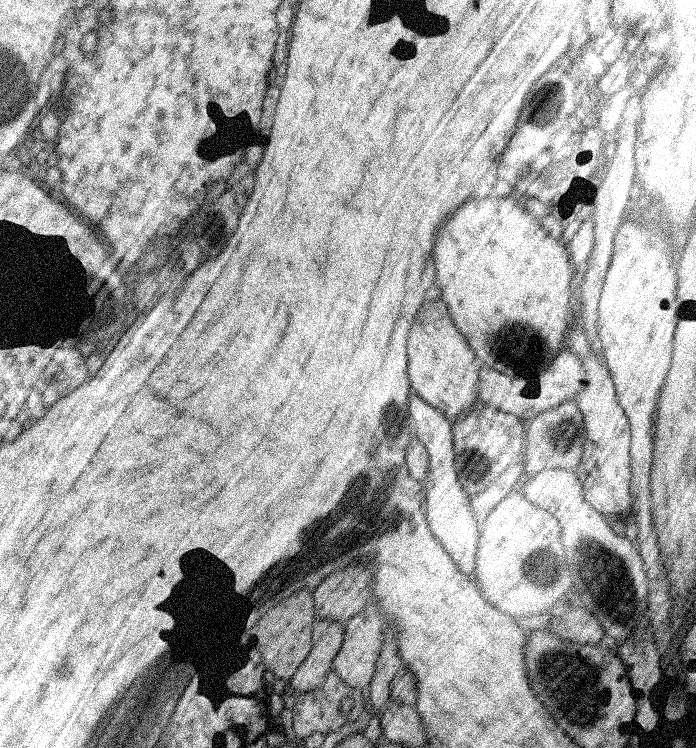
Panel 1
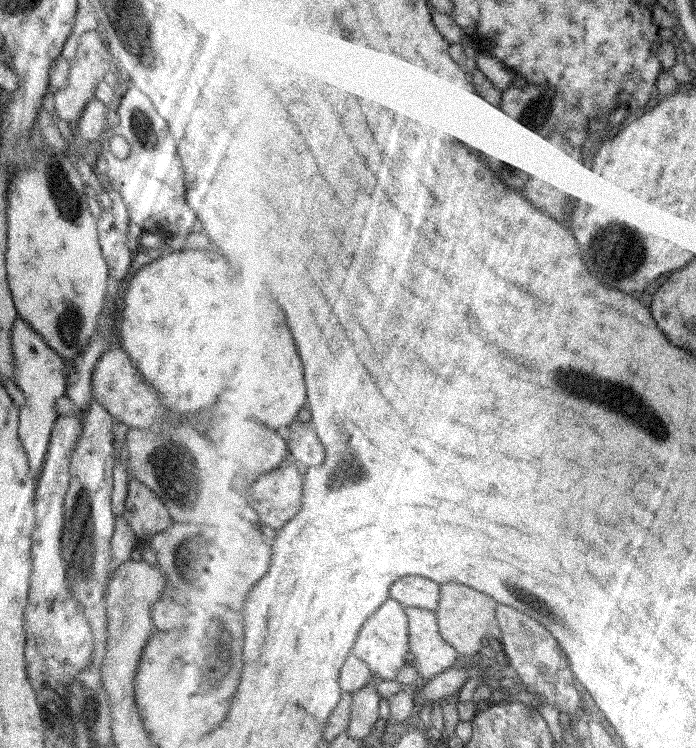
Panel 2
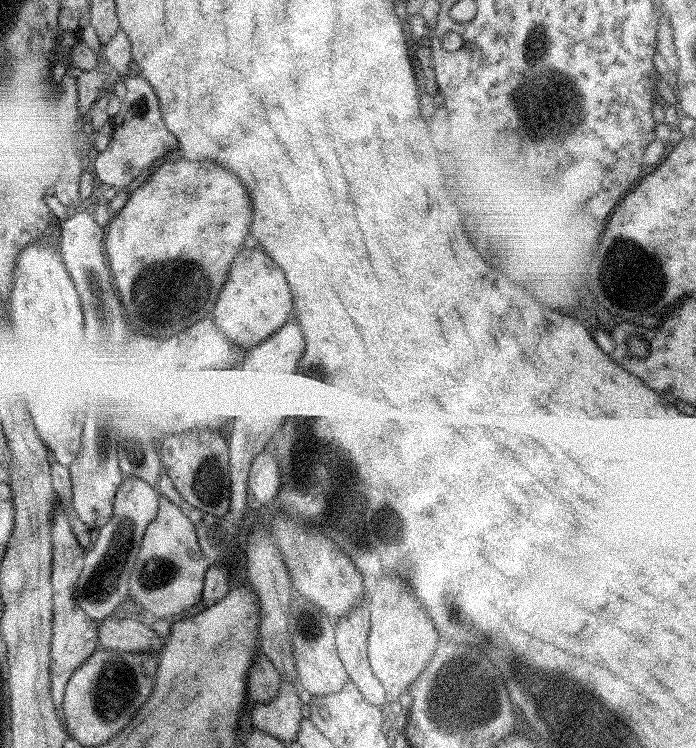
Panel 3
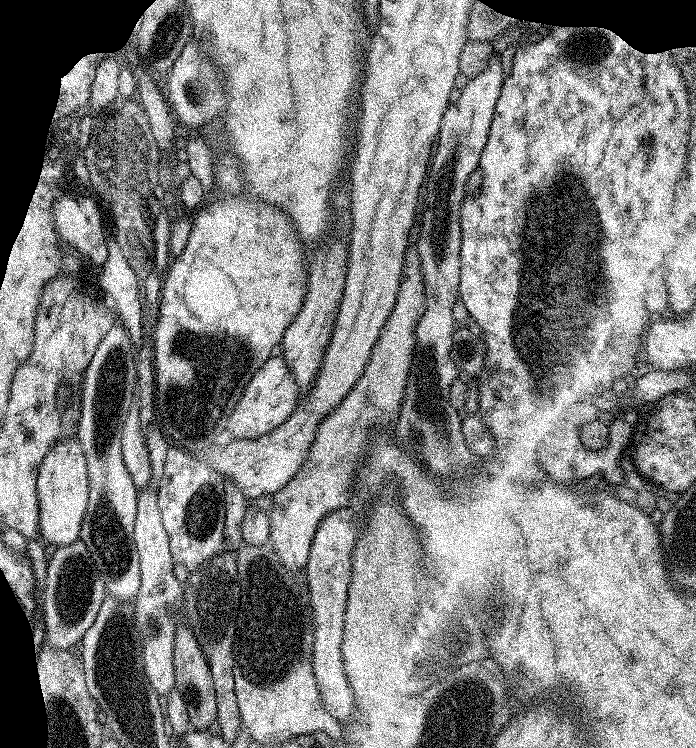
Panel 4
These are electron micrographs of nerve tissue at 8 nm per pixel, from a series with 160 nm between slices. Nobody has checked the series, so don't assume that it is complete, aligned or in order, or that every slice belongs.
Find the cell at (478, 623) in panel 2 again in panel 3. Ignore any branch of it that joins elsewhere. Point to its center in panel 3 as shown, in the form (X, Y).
(402, 642)

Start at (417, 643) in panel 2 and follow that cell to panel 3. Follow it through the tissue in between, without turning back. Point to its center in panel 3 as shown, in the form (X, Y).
(352, 639)

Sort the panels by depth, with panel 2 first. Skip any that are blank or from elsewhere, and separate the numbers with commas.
2, 1, 3, 4

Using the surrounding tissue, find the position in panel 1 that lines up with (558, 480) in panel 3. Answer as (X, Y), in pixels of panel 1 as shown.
(159, 483)

